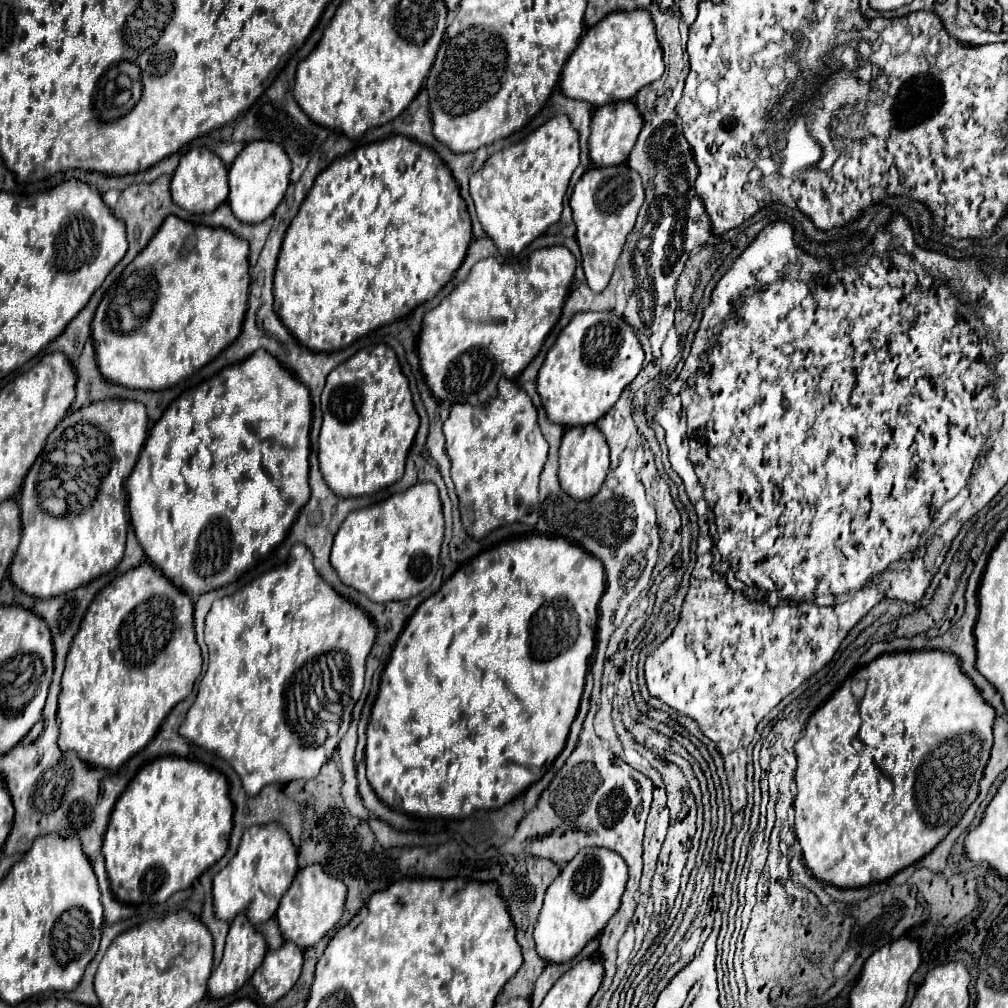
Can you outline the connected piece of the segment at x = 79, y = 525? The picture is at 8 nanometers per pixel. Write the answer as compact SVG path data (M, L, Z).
M133 400L93 402L59 422L29 474L25 476L21 490L23 536L11 562L11 580L19 590L35 598L51 598L89 584L101 574L109 574L121 562L127 534L125 480L135 468L135 460L143 448L145 438L147 410L141 402Z

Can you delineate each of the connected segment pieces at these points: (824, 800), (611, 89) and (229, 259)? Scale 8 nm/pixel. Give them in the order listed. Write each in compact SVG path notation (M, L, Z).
M911 650L911 652L895 652L895 654L881 654L867 666L863 666L857 674L857 678L863 678L867 682L863 698L855 698L849 686L849 680L807 720L803 738L795 744L795 756L797 756L797 770L795 770L795 784L797 784L797 796L795 796L795 834L803 852L803 862L811 870L815 878L819 878L825 884L833 884L837 888L861 888L869 886L873 882L883 882L895 876L899 870L915 864L923 856L927 856L949 832L951 828L963 818L963 812L975 802L979 794L979 780L983 778L985 764L991 754L993 746L993 722L995 722L995 708L979 696L979 690L971 680L967 680L967 674L959 668L959 658L951 656L943 650Z
M647 10L611 12L587 30L561 74L561 90L567 98L585 100L591 106L605 106L619 100L633 100L637 92L659 80L663 54L655 38L655 24Z
M167 216L151 238L151 244L135 256L135 260L105 292L95 312L91 332L97 366L103 372L103 378L125 388L165 390L211 362L241 332L249 298L247 256L249 244L227 232L227 228L201 226L177 216Z

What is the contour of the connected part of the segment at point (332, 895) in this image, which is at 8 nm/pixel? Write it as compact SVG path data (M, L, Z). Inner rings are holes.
M311 864L301 868L293 884L281 898L281 904L275 914L283 938L291 940L293 944L299 944L299 948L315 946L339 922L345 906L345 896L347 896L345 884L339 878L327 874L323 866Z

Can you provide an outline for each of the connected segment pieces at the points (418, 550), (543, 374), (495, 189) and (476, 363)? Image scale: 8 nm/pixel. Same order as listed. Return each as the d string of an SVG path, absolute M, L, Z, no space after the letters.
M423 482L407 488L401 494L395 494L379 504L373 504L363 510L351 512L333 542L331 564L337 570L343 584L363 592L373 602L389 602L389 600L407 600L423 592L431 586L437 570L439 570L439 554L443 544L443 504L439 500L439 492L435 484Z
M611 310L575 314L547 352L537 376L537 392L547 418L565 428L599 422L635 380L643 360L643 348L625 318Z
M565 114L553 116L523 142L493 154L487 166L485 172L489 174L483 172L483 184L477 180L477 174L471 176L471 196L477 218L501 256L519 254L561 216L569 178L579 166L579 132Z
M565 246L547 248L547 258L541 254L543 250L545 248L537 250L537 256L529 258L525 270L511 264L501 264L497 258L479 260L471 268L467 280L457 284L455 290L445 296L437 308L425 314L417 354L425 380L439 402L481 404L495 396L501 376L509 380L519 376L537 356L545 336L561 316L561 308L575 272L575 256Z

